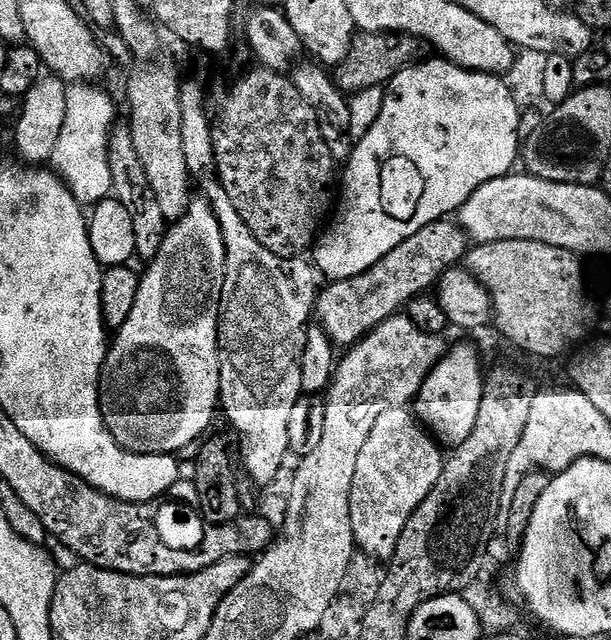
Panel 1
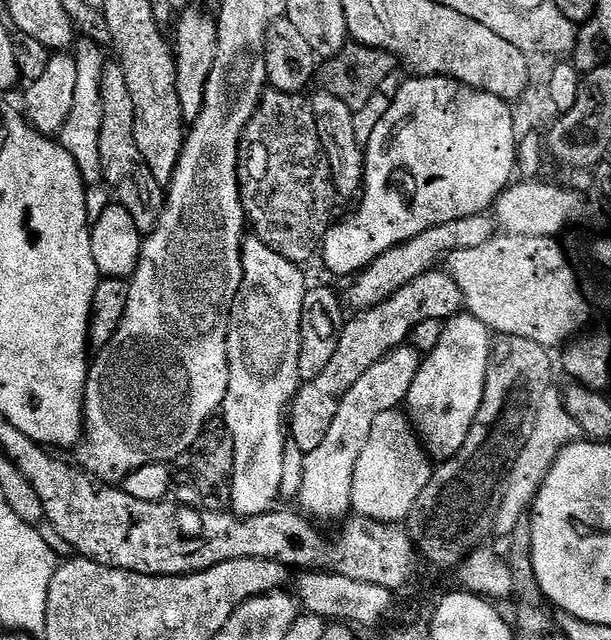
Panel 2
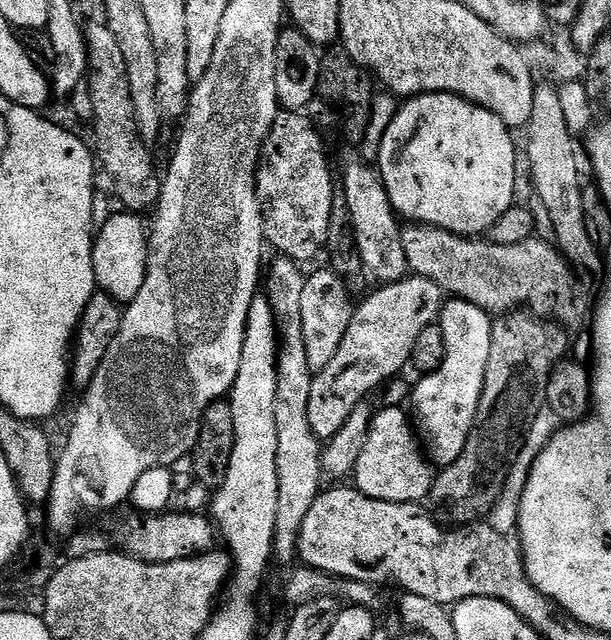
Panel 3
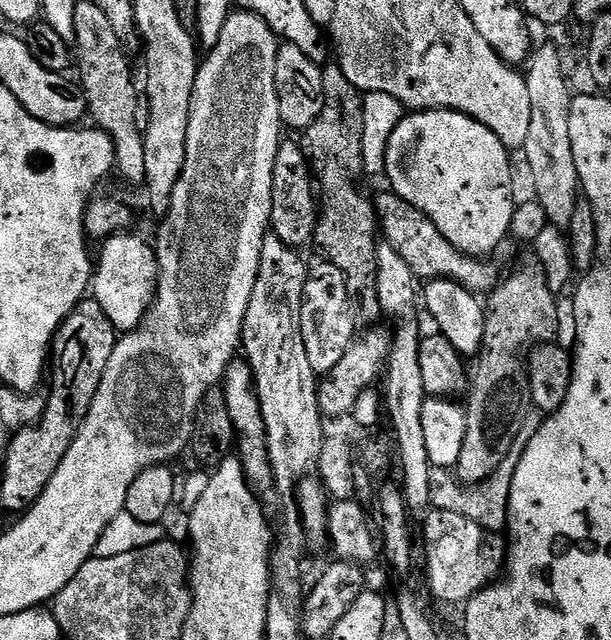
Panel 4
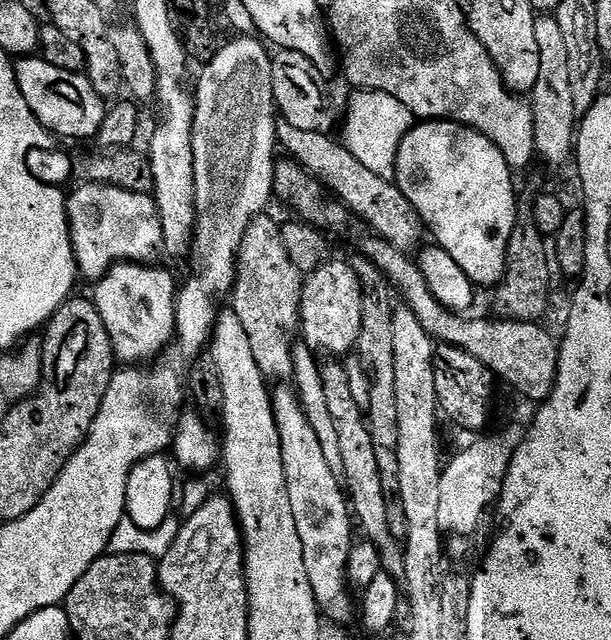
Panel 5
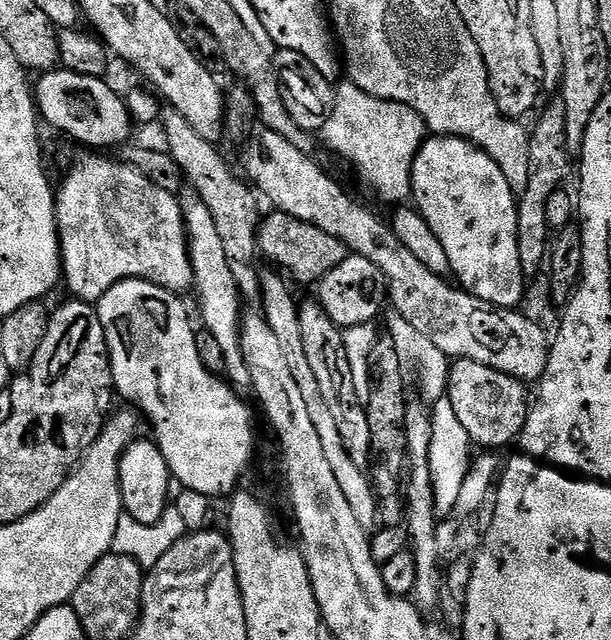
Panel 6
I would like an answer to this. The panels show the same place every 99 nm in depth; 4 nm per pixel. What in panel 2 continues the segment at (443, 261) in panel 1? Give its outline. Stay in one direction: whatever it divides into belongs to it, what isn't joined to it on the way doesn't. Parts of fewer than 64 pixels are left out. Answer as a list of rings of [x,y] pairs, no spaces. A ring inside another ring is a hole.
[[[488,214],[471,216],[470,218],[462,218],[461,220],[434,226],[430,230],[410,238],[405,244],[399,244],[390,250],[386,250],[370,267],[359,273],[351,281],[351,284],[353,284],[348,296],[346,292],[347,303],[351,307],[353,304],[353,309],[356,310],[378,306],[382,302],[386,302],[394,294],[398,294],[398,290],[402,290],[402,286],[407,286],[408,283],[414,282],[414,278],[433,271],[439,265],[436,263],[439,260],[441,263],[449,252],[459,248],[471,250],[474,246],[486,246],[486,242],[490,242],[497,235],[497,232],[498,225],[495,219]]]

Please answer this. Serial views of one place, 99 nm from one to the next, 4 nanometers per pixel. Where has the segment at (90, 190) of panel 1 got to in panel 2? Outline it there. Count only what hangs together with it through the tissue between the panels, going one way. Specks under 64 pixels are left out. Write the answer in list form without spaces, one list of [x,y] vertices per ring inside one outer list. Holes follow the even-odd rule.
[[[80,36],[74,44],[74,55],[78,66],[78,83],[74,89],[74,106],[66,126],[59,132],[60,145],[70,150],[70,158],[78,162],[85,185],[100,184],[104,178],[102,154],[98,154],[98,138],[102,138],[102,70],[106,63],[105,49],[94,42],[94,38]]]

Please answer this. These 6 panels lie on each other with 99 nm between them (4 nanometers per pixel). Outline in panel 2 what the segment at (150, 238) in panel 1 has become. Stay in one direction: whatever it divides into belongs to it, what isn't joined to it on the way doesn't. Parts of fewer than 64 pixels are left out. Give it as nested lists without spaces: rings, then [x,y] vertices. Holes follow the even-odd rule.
[[[118,62],[105,63],[102,70],[102,138],[98,138],[98,154],[102,154],[103,183],[112,187],[115,203],[121,204],[134,218],[142,234],[153,232],[164,212],[166,188],[150,174],[146,158],[134,142],[134,102],[126,87],[124,67]]]

